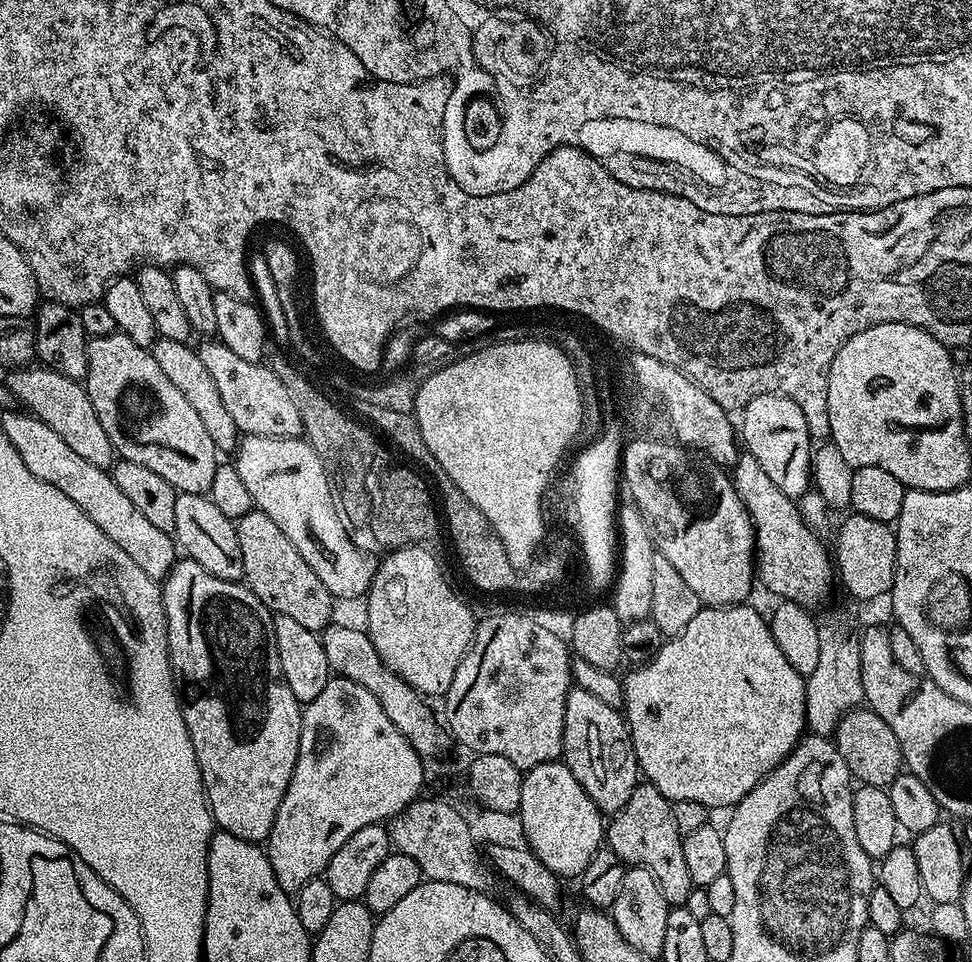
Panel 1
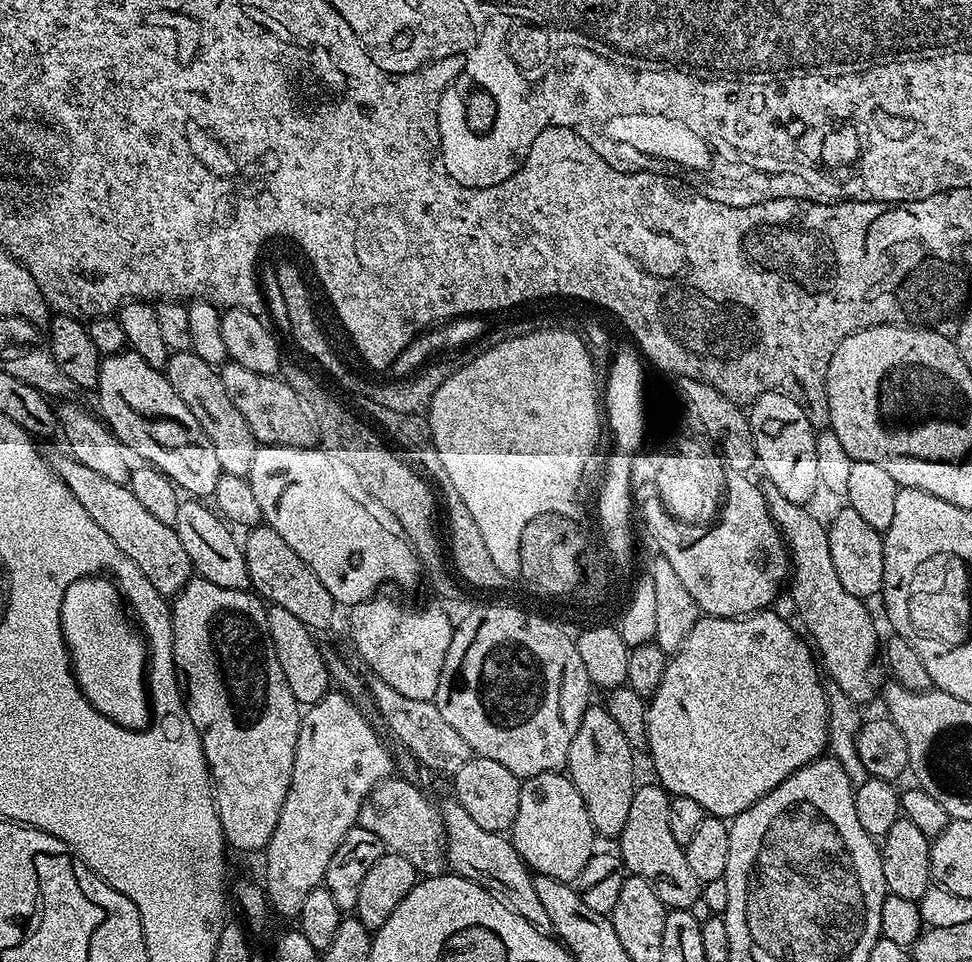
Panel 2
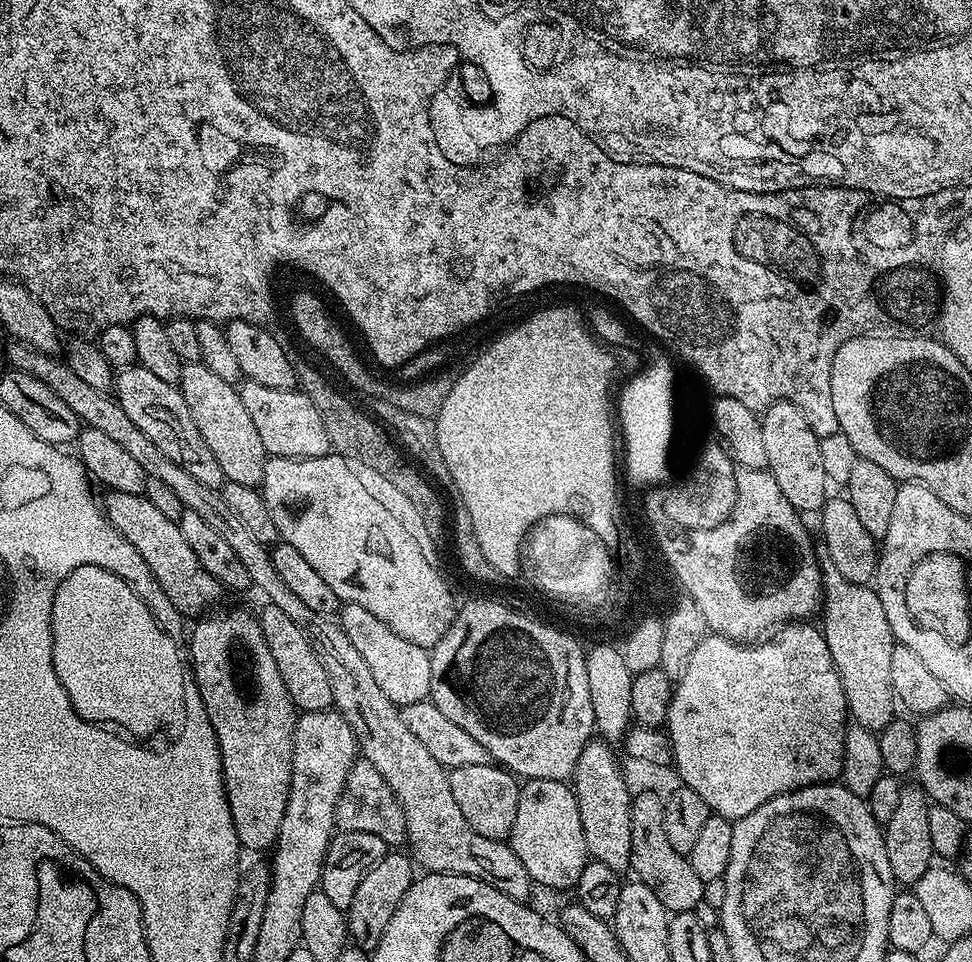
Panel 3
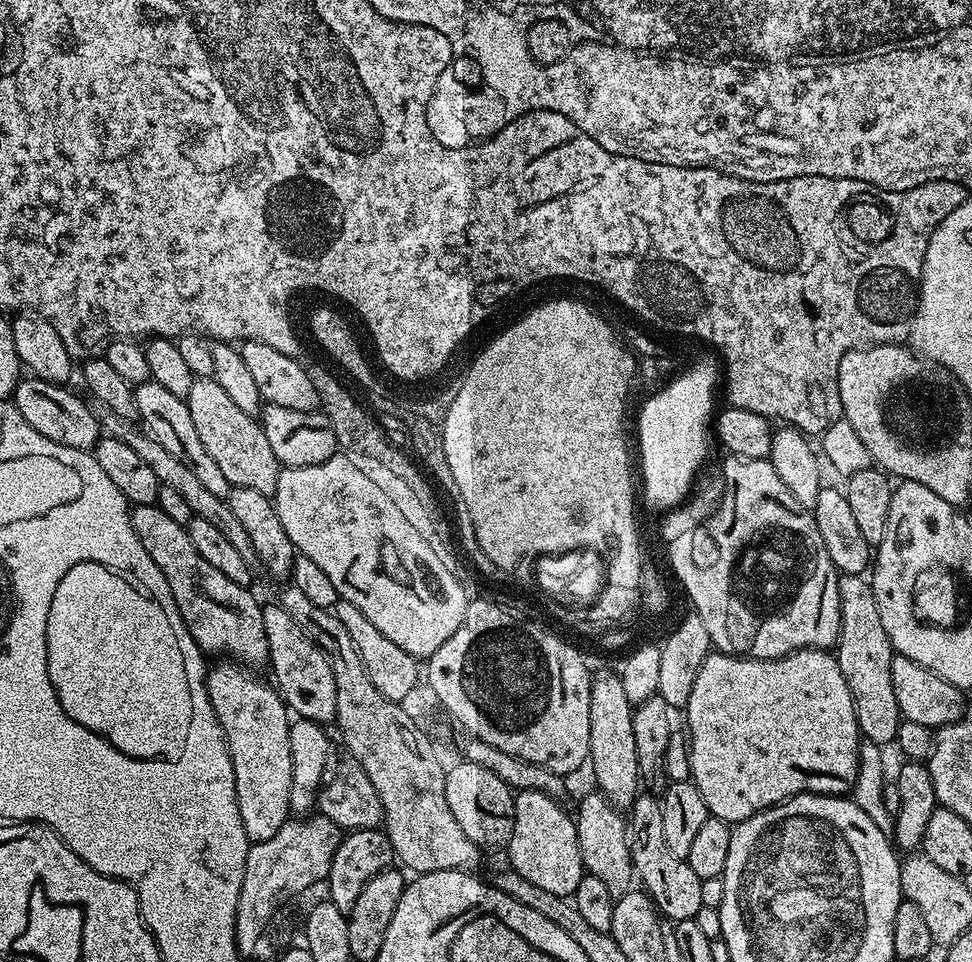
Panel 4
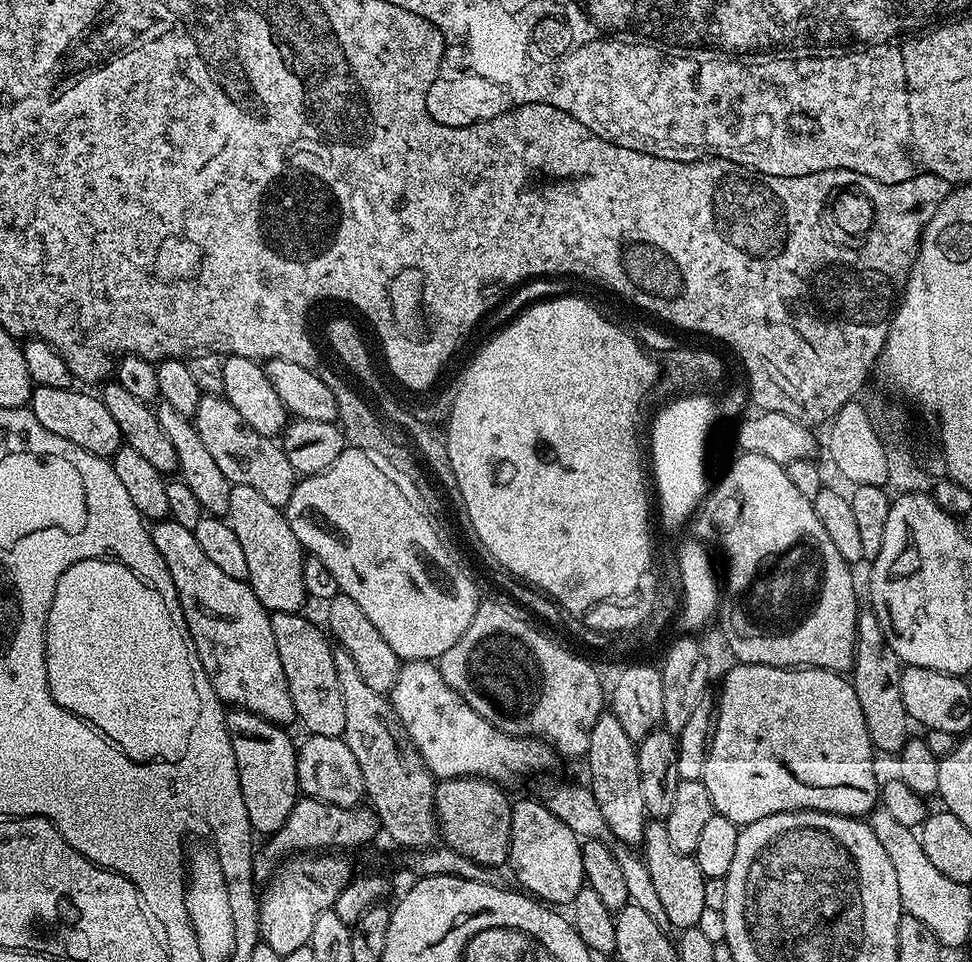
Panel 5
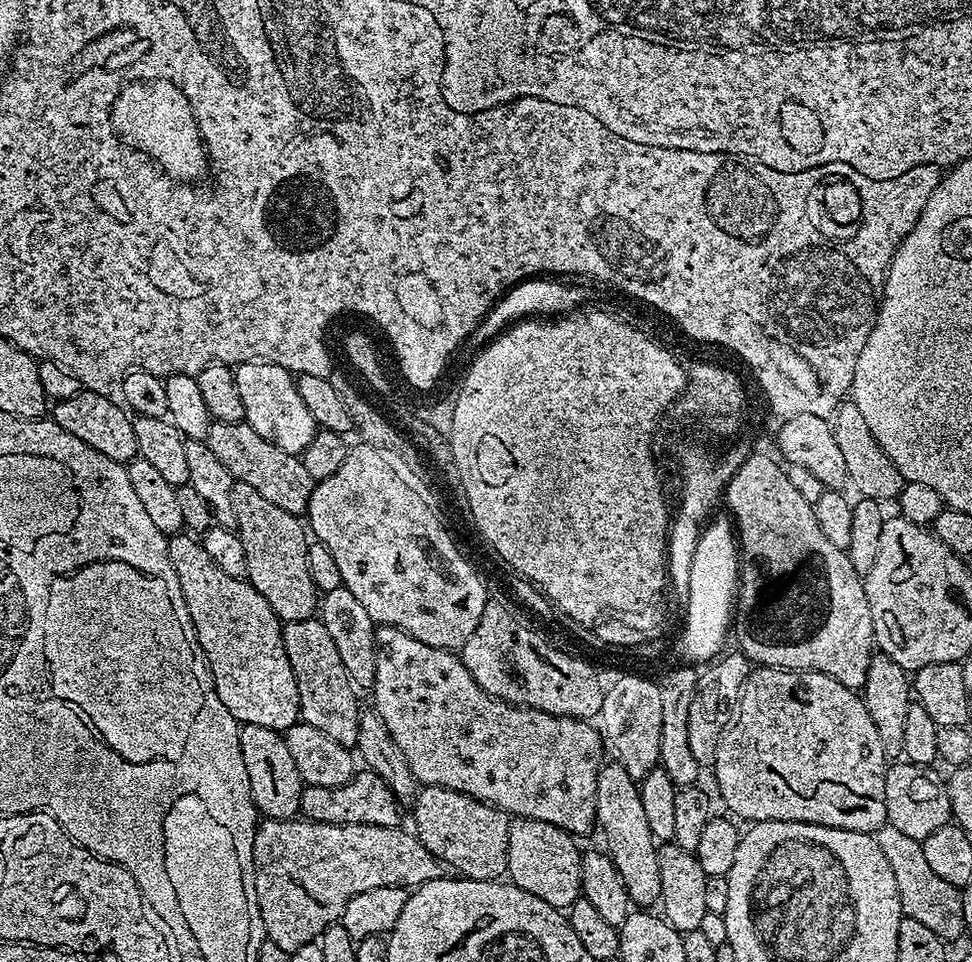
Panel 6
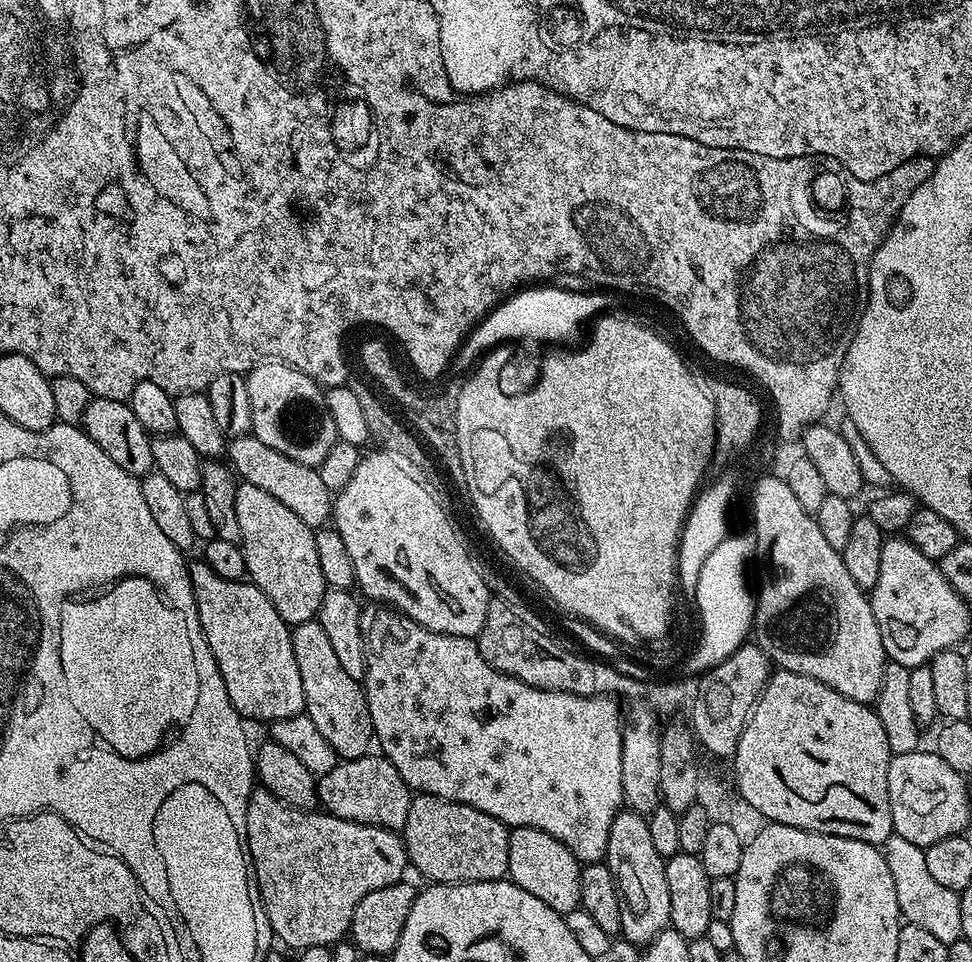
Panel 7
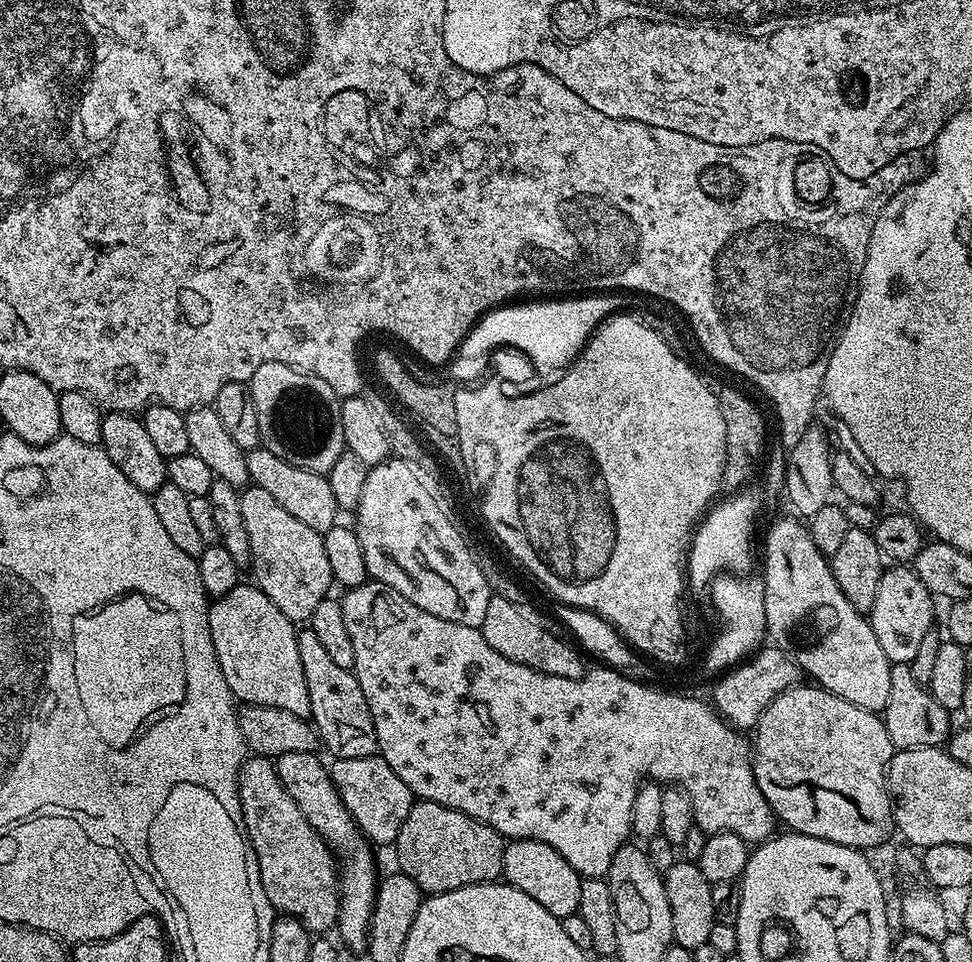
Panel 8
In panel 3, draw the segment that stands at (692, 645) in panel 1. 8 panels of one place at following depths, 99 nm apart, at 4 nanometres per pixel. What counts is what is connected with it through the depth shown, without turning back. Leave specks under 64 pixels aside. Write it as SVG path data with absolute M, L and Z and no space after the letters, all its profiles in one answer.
M789 622L777 627L771 635L759 642L738 644L715 634L709 634L702 642L698 642L698 646L694 646L694 654L690 654L690 662L686 662L686 670L675 681L672 701L668 707L666 735L672 744L672 764L680 775L679 783L694 790L694 794L698 794L698 798L702 798L702 802L706 802L706 806L715 815L735 822L758 810L758 806L775 796L793 792L795 788L835 781L844 770L844 733L848 731L849 723L848 703L842 690L842 678L838 678L838 670L834 670L834 658L830 658L830 646L826 646L823 631L817 625L815 628L812 622Z

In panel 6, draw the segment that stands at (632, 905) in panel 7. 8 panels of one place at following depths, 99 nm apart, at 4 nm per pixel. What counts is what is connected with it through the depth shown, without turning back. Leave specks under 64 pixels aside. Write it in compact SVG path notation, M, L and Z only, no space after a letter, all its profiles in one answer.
M608 762L598 774L596 791L596 823L599 831L604 831L604 844L608 857L614 862L628 896L636 906L655 905L660 898L658 878L658 841L650 834L646 823L646 810L642 807L640 785L626 774L621 764Z

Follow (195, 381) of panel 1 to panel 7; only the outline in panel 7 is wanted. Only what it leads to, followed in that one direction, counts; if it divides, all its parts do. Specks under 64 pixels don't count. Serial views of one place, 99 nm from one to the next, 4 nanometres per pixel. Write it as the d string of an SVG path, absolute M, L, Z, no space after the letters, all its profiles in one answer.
M251 434L233 437L227 445L226 456L233 471L245 483L261 487L284 506L293 510L294 514L300 512L298 518L301 518L302 522L320 520L324 525L329 523L334 498L332 492L324 492L327 486L321 478L319 469L294 462L292 458L287 458L286 455L278 453L278 450L271 449Z

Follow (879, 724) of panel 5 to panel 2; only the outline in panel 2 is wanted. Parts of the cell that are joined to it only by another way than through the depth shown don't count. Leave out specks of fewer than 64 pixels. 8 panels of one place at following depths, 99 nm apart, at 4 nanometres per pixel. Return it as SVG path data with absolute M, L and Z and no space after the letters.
M765 483L763 489L770 514L780 527L780 534L790 553L792 604L800 611L800 620L805 628L803 631L810 637L823 671L836 683L833 685L850 699L857 702L870 699L878 692L876 672L872 667L882 648L882 636L880 640L876 633L876 620L868 613L869 605L854 594L849 594L842 582L838 582L838 573L830 558L825 521L808 512L812 510L805 505L790 502L790 498L779 492L778 486Z

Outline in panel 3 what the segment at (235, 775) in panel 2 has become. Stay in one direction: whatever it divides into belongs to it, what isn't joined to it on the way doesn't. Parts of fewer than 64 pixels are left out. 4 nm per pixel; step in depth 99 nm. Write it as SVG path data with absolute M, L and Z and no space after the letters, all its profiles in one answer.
M232 608L221 616L212 615L216 614L201 615L193 623L197 624L192 628L192 637L186 640L188 659L192 661L196 689L201 694L202 705L206 708L219 744L224 791L241 847L247 851L271 849L281 828L289 786L292 784L293 732L298 709L291 702L282 674L266 644L257 613Z

